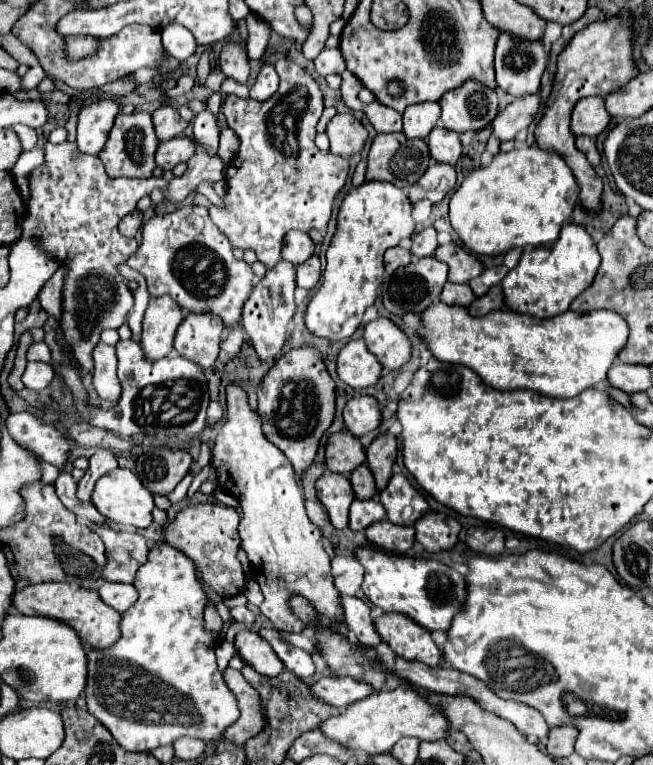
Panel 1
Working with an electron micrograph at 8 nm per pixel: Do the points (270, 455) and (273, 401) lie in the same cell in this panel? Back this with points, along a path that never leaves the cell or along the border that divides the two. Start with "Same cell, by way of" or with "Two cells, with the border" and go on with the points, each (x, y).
Two cells, with the border (258, 412), (267, 440), (285, 454), (299, 478)

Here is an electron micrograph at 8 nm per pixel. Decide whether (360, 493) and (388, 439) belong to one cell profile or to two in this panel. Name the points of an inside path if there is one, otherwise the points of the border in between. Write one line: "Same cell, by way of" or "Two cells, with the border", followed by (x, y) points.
Two cells, with the border (366, 463), (366, 465), (369, 467), (369, 470), (371, 470), (371, 474), (374, 476), (375, 486), (377, 487), (378, 493)

